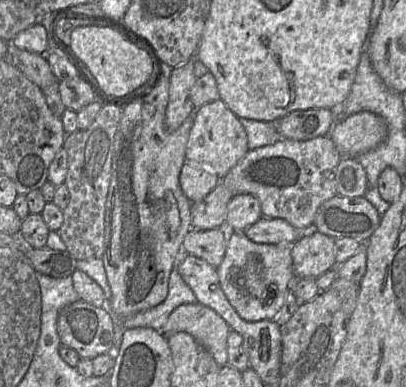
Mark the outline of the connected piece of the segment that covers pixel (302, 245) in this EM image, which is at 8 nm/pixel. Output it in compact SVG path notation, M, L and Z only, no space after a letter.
M312 228L311 233L291 245L294 272L298 277L318 278L336 266L335 239Z

